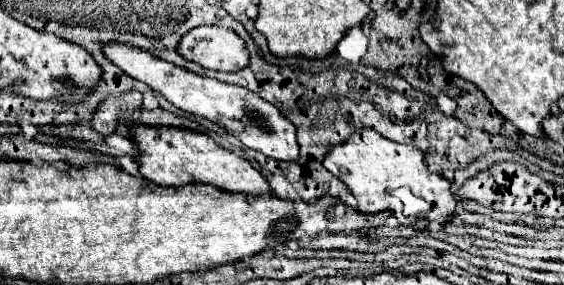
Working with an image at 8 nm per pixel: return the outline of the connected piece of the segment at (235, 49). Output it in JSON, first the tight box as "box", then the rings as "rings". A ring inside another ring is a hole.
{"box":[177,25,249,71],"rings":[[[217,25],[191,29],[177,49],[187,61],[215,71],[239,71],[249,63],[245,41],[231,29]]]}

